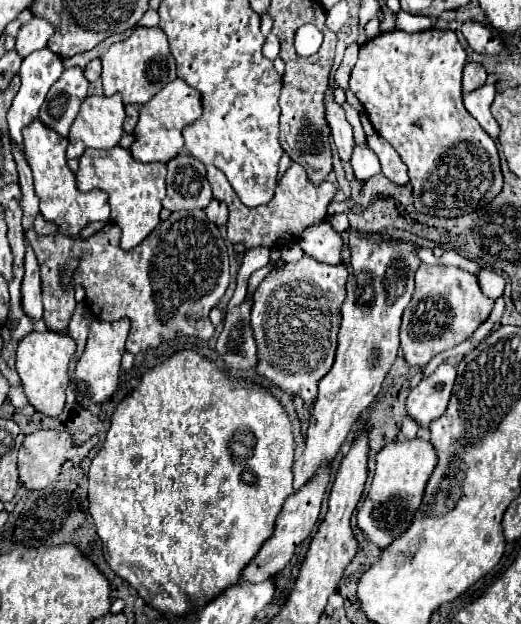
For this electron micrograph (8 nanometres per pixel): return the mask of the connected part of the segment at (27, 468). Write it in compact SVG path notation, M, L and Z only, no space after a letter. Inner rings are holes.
M38 430L28 434L18 452L22 484L30 490L42 490L54 484L72 448L74 436L66 430Z

